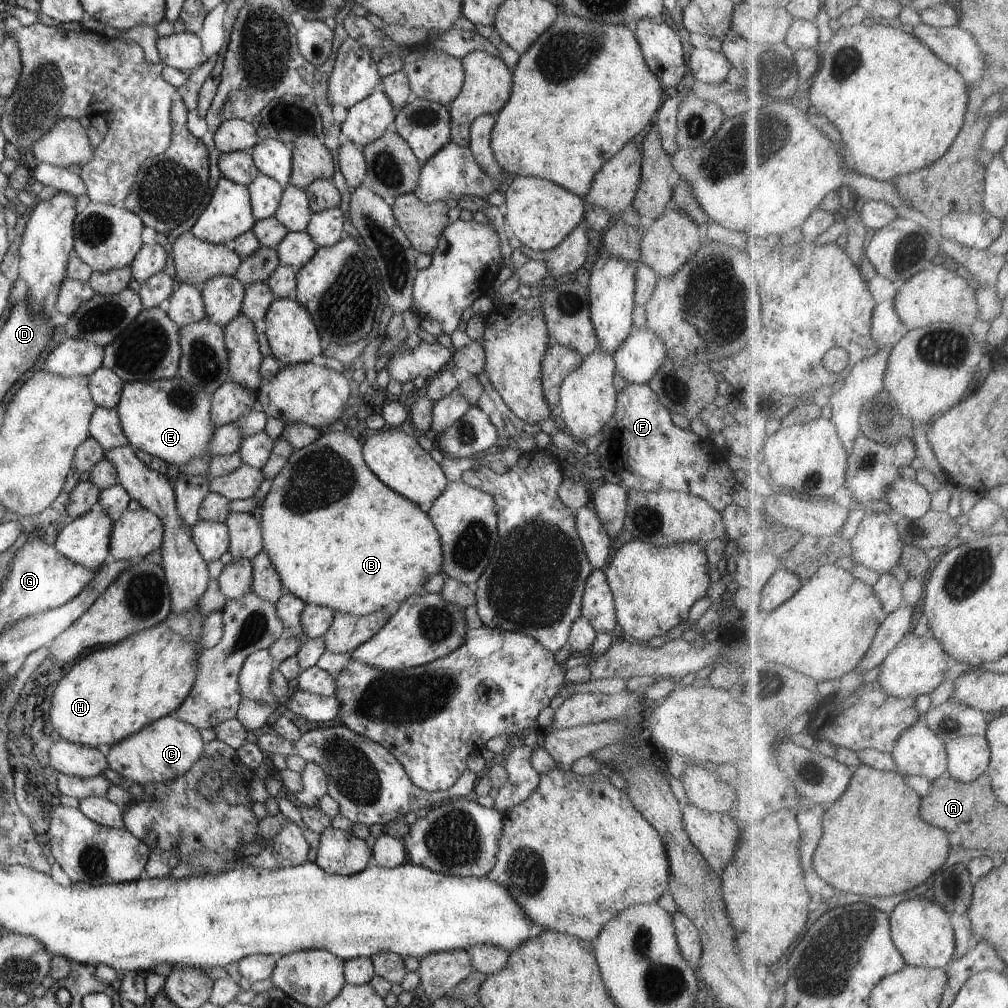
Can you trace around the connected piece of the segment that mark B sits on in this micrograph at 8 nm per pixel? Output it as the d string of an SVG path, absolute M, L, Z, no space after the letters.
M327 431L321 434L312 444L295 450L292 456L288 458L286 466L278 472L273 478L271 490L263 498L261 508L257 512L260 524L262 526L263 551L268 554L278 573L281 583L288 588L289 592L294 594L307 605L320 605L334 610L334 612L345 612L352 616L364 616L373 612L397 607L404 602L408 596L414 596L417 589L426 584L426 580L434 574L440 574L442 568L442 542L436 526L427 512L417 505L404 498L401 494L388 488L377 476L366 466L362 454L362 444L355 436L348 432Z

